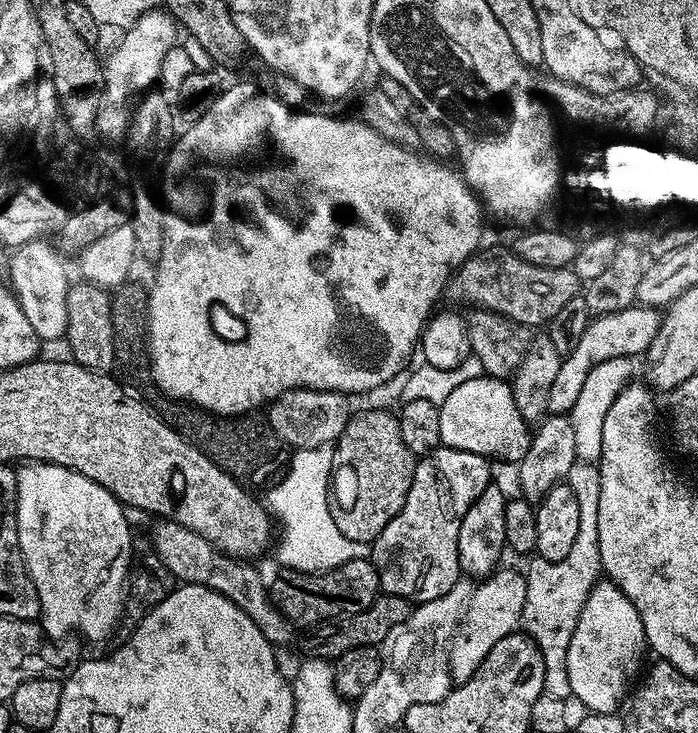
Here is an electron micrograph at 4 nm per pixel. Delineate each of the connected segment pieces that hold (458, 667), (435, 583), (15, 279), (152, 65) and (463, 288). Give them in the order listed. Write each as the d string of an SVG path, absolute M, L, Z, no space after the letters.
M503 568L481 579L473 587L472 597L468 599L468 607L464 609L464 617L460 619L460 627L457 628L456 635L452 638L452 646L448 650L448 665L453 681L471 678L474 670L478 670L482 658L490 654L494 642L502 642L502 638L521 627L520 615L526 602L525 573Z
M438 447L416 461L414 478L402 510L386 522L386 530L370 545L370 559L380 579L381 593L406 598L413 605L442 598L462 579L458 562L458 530L466 510L493 483L489 457Z
M47 239L31 240L21 248L11 249L6 271L7 281L22 306L22 314L26 314L30 326L34 326L34 334L38 334L41 342L65 339L68 331L68 314L66 298L70 287L68 268L64 260L48 245Z
M167 10L144 13L133 24L123 29L120 45L103 61L104 83L102 100L105 105L116 108L127 102L131 96L147 93L159 81L162 60L170 49L177 47L178 25Z
M484 246L452 273L446 296L456 304L472 304L468 306L476 310L497 312L521 326L544 326L566 302L577 299L581 288L582 282L572 273L571 267L530 266L530 262L518 258L511 247Z

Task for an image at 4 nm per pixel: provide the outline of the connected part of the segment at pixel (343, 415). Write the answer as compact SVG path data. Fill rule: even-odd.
M296 388L267 405L266 422L289 449L327 448L335 445L342 430L346 430L349 420L354 415L354 408L348 405L348 400L349 397L343 392Z

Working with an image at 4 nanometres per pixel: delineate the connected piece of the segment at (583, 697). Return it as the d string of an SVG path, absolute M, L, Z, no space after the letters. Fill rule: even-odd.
M607 578L601 579L590 590L586 606L582 606L582 614L578 614L574 638L570 638L570 650L566 654L566 674L570 678L571 699L577 700L588 712L616 712L619 704L625 703L634 681L641 675L640 663L644 660L644 652L646 653L644 627L636 607L622 594L619 586Z

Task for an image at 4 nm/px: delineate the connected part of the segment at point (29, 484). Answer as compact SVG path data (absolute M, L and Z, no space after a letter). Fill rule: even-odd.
M24 462L15 469L16 474L16 525L18 526L18 542L24 555L24 561L28 567L30 578L38 590L40 599L40 618L47 636L60 642L71 632L77 632L80 636L85 636L88 640L104 640L116 628L116 623L120 620L120 611L126 608L126 585L130 575L130 569L134 559L134 532L128 529L128 516L125 505L116 499L114 493L106 490L98 482L86 478L86 474L78 474L61 464L42 464L39 462Z

